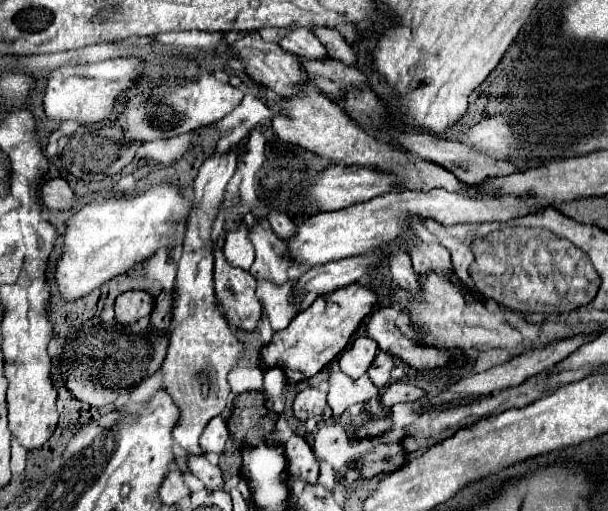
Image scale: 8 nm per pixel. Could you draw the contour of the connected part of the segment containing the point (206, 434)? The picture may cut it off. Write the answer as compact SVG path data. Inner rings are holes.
M221 416L213 418L207 428L203 430L203 436L201 436L201 448L205 450L205 454L221 454L223 448L225 448L225 442L229 438L229 432L227 432L227 426L225 426L225 420Z

